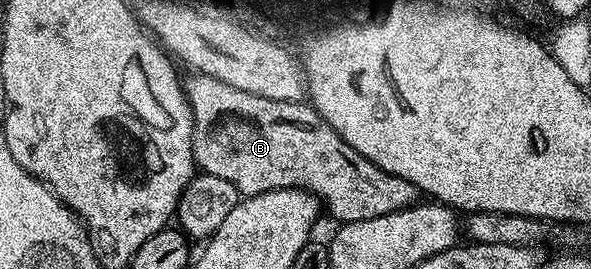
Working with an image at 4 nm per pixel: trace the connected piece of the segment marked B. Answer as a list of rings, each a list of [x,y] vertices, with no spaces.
[[[190,74],[190,77],[185,77],[184,87],[186,90],[186,101],[189,102],[191,110],[194,111],[195,165],[207,176],[228,178],[228,182],[232,182],[232,186],[236,186],[236,190],[243,197],[264,194],[265,192],[280,190],[281,188],[301,188],[303,192],[311,192],[313,196],[319,197],[325,211],[327,208],[338,219],[338,222],[342,224],[360,222],[368,218],[380,218],[384,214],[392,214],[396,210],[404,210],[405,208],[412,207],[413,204],[419,203],[420,193],[418,187],[404,178],[396,178],[396,174],[388,174],[384,170],[380,170],[380,166],[368,162],[368,158],[364,158],[364,154],[356,154],[356,150],[352,150],[352,146],[348,146],[348,142],[344,142],[344,138],[340,138],[340,134],[336,134],[336,130],[332,130],[332,126],[328,126],[323,122],[321,116],[314,111],[309,103],[296,100],[292,102],[276,102],[272,98],[260,98],[256,94],[241,92],[224,82],[220,82],[216,78],[201,74]]]

